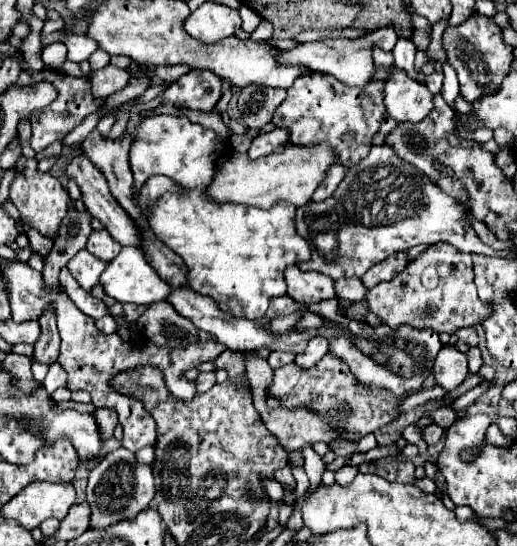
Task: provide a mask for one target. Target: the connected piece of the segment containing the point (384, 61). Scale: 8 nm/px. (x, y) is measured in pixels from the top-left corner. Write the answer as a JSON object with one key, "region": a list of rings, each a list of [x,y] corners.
{"region":[[[373,48],[373,62],[375,62],[375,76],[365,86],[347,86],[331,74],[309,74],[299,76],[297,86],[287,90],[287,96],[278,106],[273,115],[273,122],[277,127],[289,130],[290,142],[299,145],[311,145],[315,142],[329,142],[343,166],[359,164],[371,150],[371,138],[381,126],[381,118],[385,114],[383,106],[383,84],[391,76],[393,68],[393,54],[381,48]]]}

